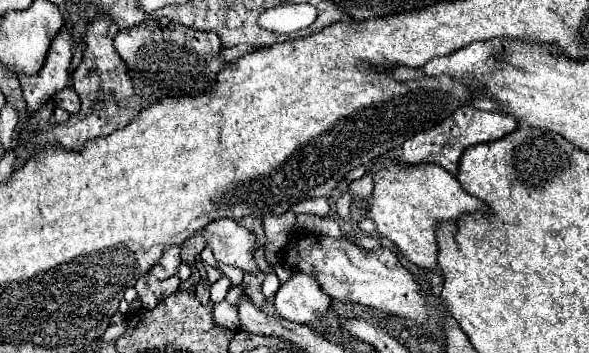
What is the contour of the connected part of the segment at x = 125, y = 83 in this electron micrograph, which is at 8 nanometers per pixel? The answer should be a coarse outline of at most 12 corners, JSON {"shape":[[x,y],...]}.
{"shape":[[96,17],[72,75],[82,99],[64,125],[28,141],[78,151],[142,109],[112,39],[118,27]]}

